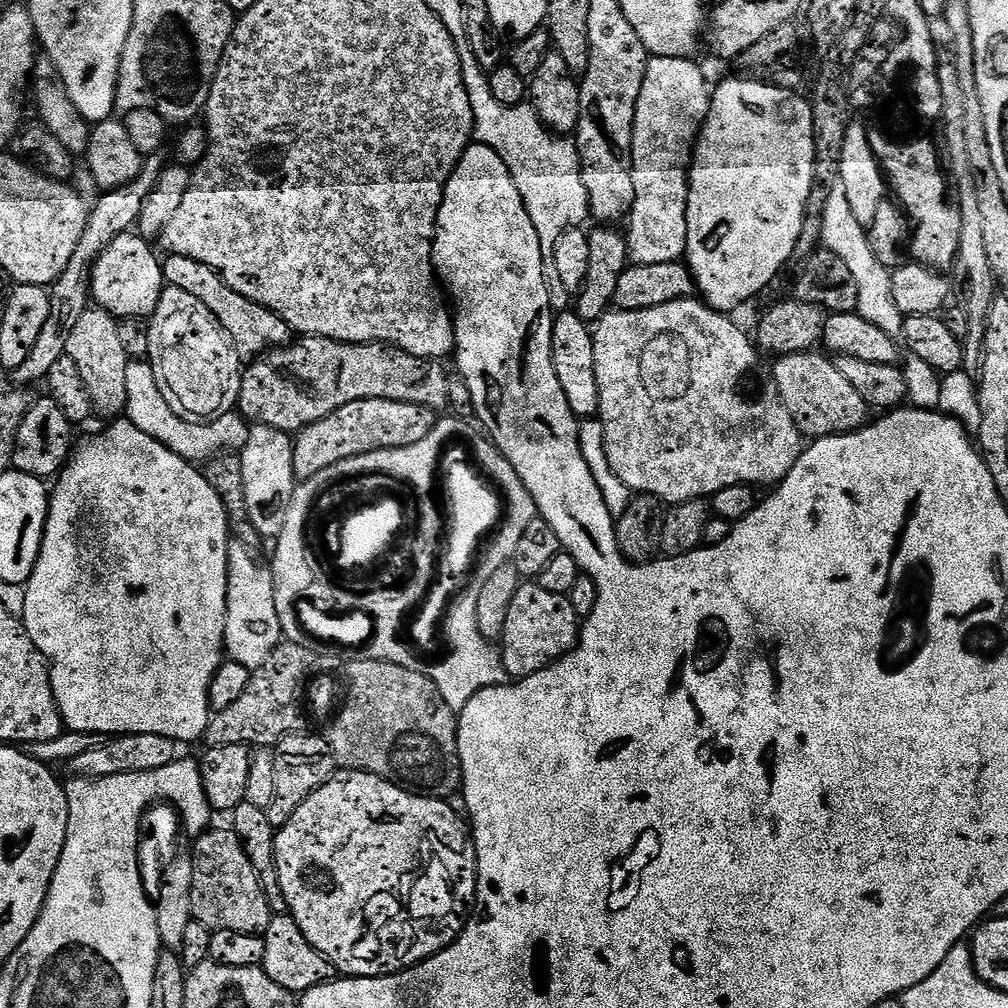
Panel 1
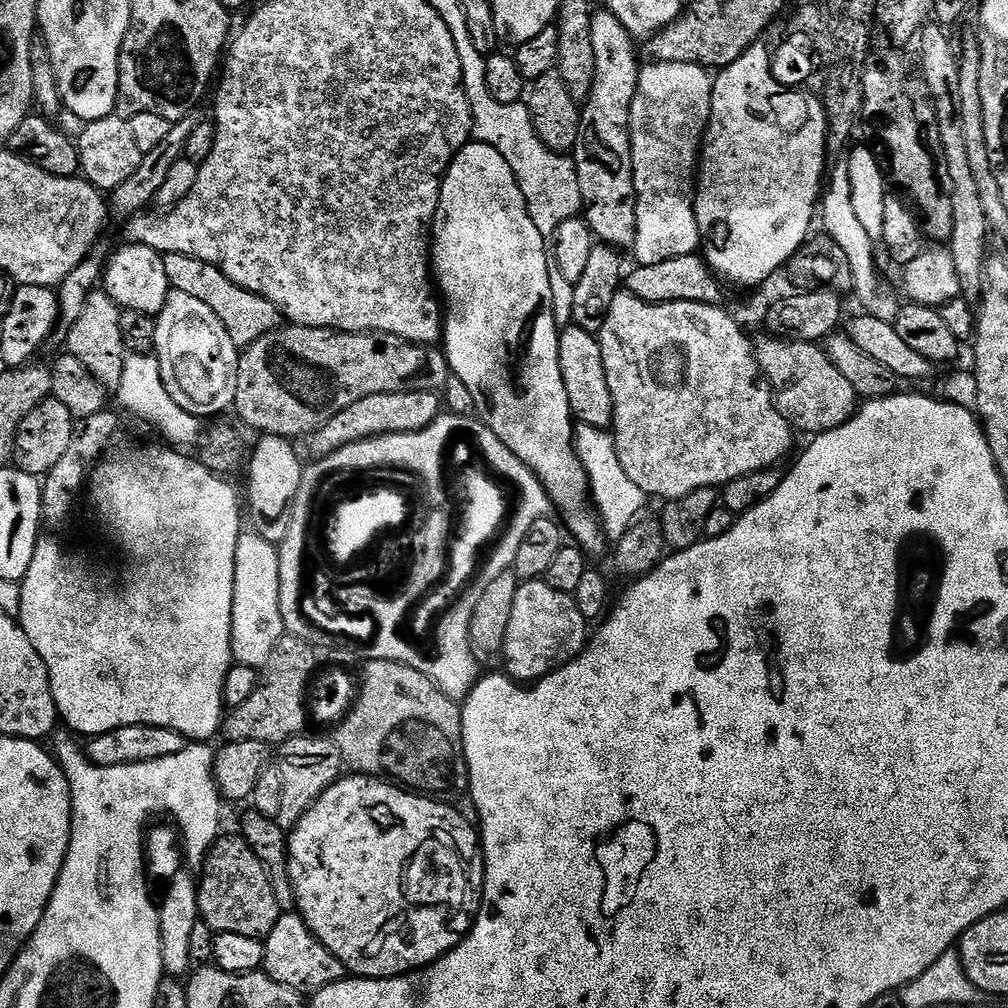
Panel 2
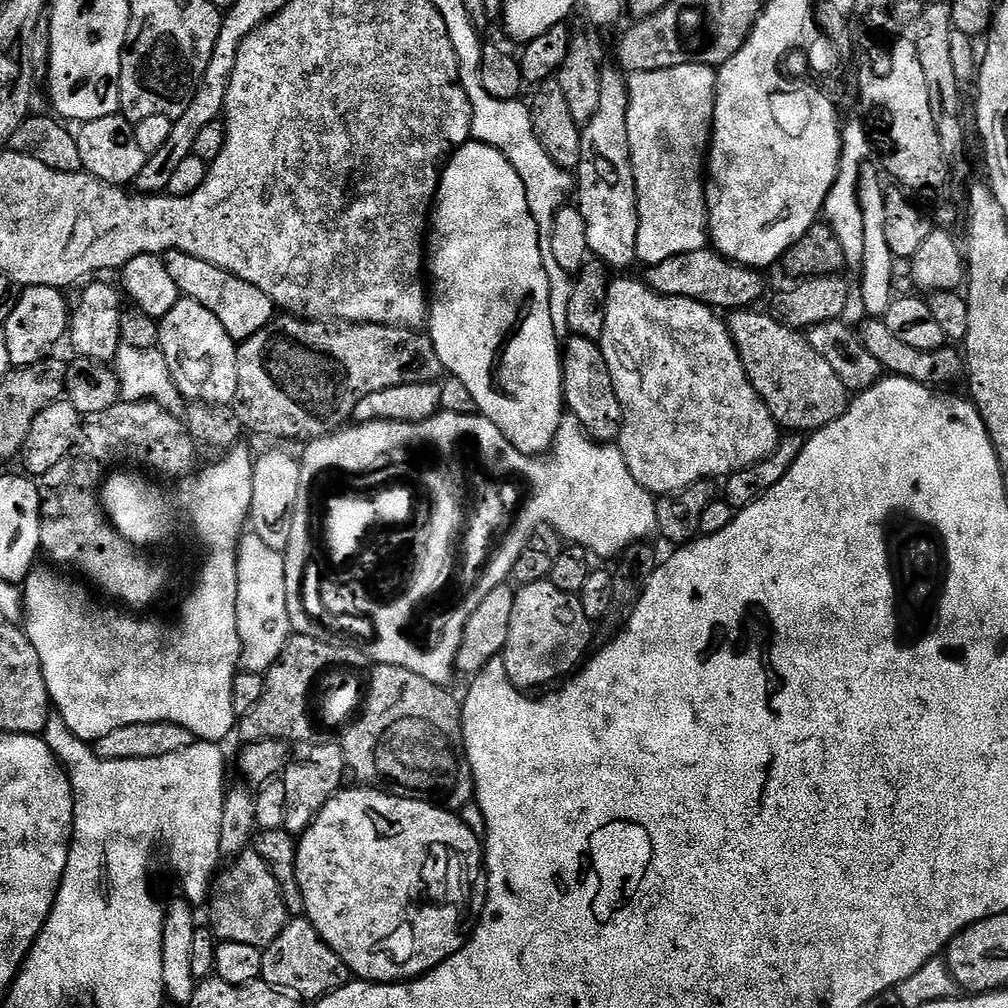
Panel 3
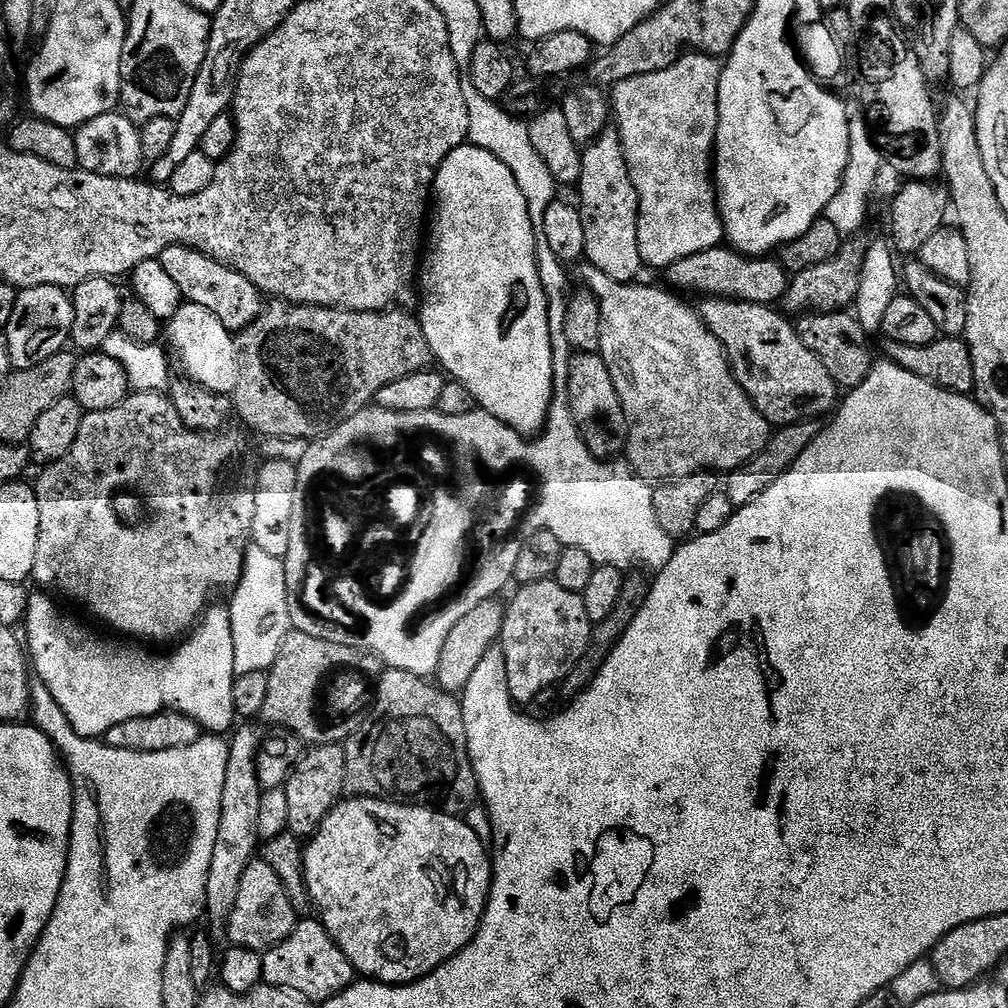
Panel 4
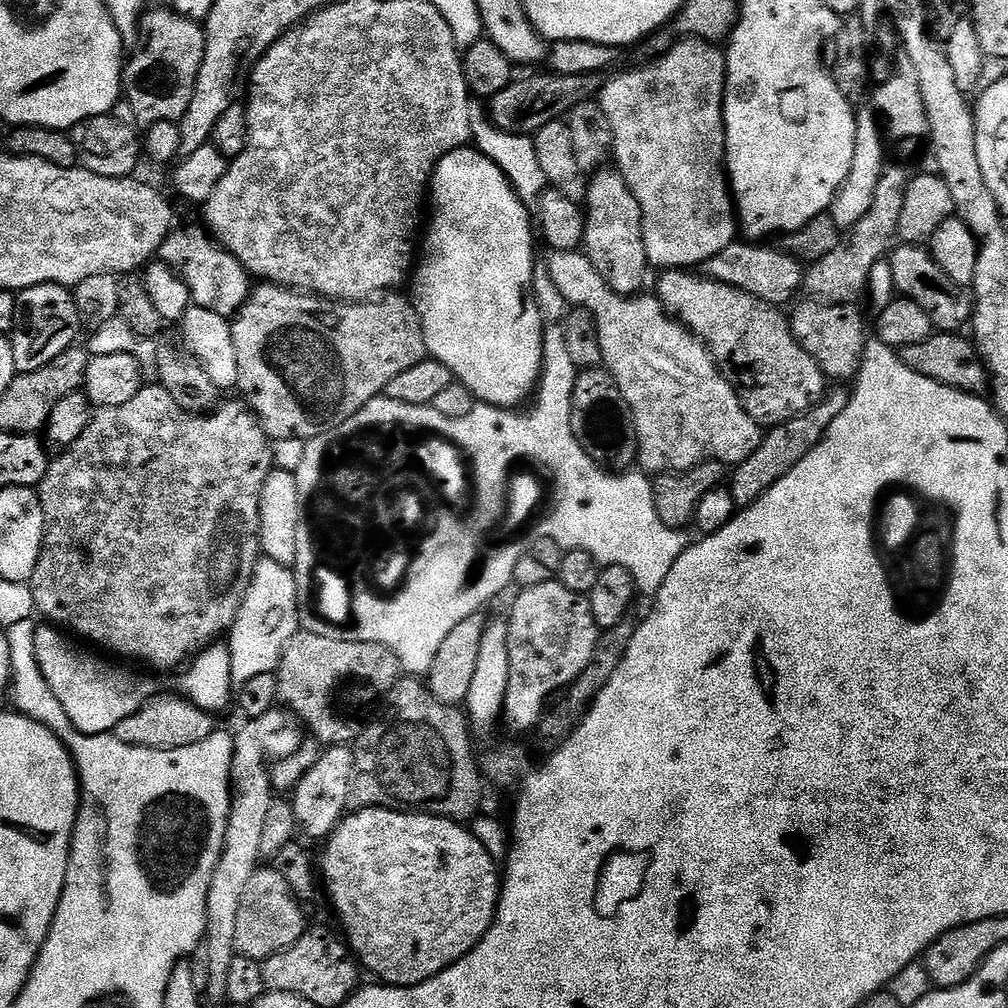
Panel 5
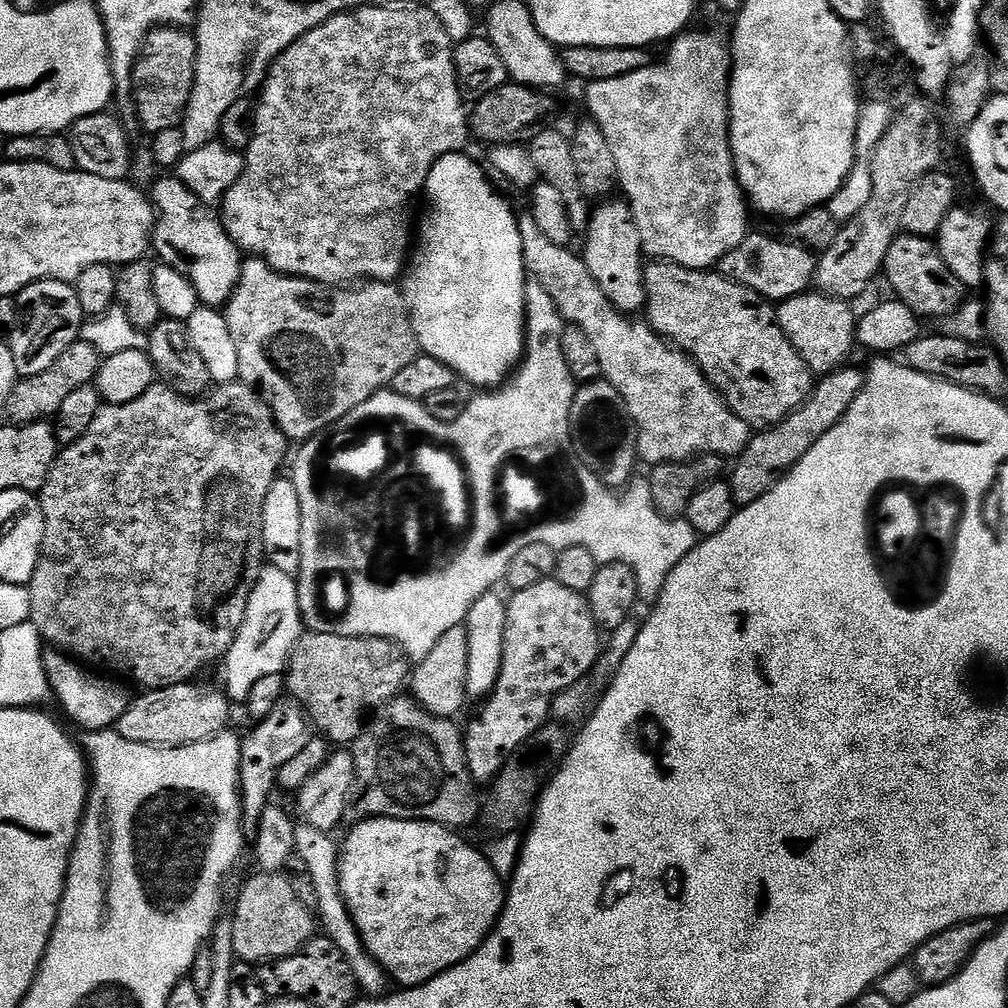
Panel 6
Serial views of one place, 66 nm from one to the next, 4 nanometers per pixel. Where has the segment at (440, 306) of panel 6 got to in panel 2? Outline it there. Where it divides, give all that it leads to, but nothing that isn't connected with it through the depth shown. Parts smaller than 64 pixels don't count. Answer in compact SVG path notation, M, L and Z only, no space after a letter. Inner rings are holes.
M469 142L468 145L466 145L466 147L463 148L461 152L457 154L456 157L454 157L454 159L452 159L452 165L448 167L448 173L444 175L444 181L440 187L440 201L438 202L436 218L432 221L432 235L430 237L430 267L434 273L435 283L438 285L439 295L442 297L443 303L446 305L446 315L442 320L442 351L448 358L448 367L450 369L451 375L457 376L466 386L466 390L470 390L470 394L474 394L474 402L476 403L476 411L478 413L479 419L484 421L484 424L488 427L488 429L490 429L490 431L492 431L494 434L498 434L498 438L503 442L503 444L505 444L505 446L509 448L509 450L513 452L513 454L517 456L518 459L522 461L524 465L526 465L526 467L529 468L529 470L532 471L532 473L535 474L538 479L540 479L540 485L543 486L544 489L546 489L548 492L548 499L552 501L553 505L555 505L557 509L561 508L562 511L568 512L569 529L567 528L567 531L570 533L570 536L570 531L572 531L572 536L574 539L576 539L573 541L575 541L579 547L583 548L585 553L593 554L592 552L602 551L604 544L606 545L606 533L601 525L599 515L597 515L597 513L592 510L587 512L587 508L590 508L590 485L588 482L588 472L586 469L584 469L584 464L581 463L580 456L576 453L574 431L572 432L574 417L572 411L570 410L570 402L566 398L566 386L562 382L562 366L558 366L558 342L560 341L560 329L557 328L555 324L554 302L551 301L550 274L552 273L553 269L550 267L550 248L546 243L545 236L538 232L538 226L534 222L534 218L530 218L530 214L528 213L528 203L522 194L522 190L518 186L514 170L510 170L510 166L506 162L506 158L502 158L502 154L498 154L498 150L494 150L494 146L490 146L489 144L481 144L479 142Z

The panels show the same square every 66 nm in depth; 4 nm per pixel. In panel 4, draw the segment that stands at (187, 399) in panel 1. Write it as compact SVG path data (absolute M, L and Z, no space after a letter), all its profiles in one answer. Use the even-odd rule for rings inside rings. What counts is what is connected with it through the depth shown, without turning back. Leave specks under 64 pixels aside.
M181 303L180 309L173 314L171 320L166 324L166 340L172 343L172 348L176 351L176 356L180 359L180 364L184 367L183 375L196 384L200 384L208 391L232 394L237 391L236 383L238 382L238 366L236 365L236 342L233 333L226 330L226 326L222 326L222 322L218 322L218 318L214 318L214 314L210 314L210 310L204 309L203 306Z

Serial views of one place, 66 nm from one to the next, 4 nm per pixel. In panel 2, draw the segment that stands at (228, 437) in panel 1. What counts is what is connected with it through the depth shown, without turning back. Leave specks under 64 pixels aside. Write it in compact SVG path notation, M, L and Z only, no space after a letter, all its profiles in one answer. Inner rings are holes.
M137 352L125 355L124 365L122 366L122 382L114 389L114 396L120 399L120 404L132 416L137 416L140 420L145 420L152 428L157 428L162 435L165 436L167 443L172 446L184 446L180 444L195 445L202 436L201 417L190 414L186 410L182 410L182 406L178 406L178 402L174 402L174 398L170 398L170 394L166 390L166 386L162 382L162 370L158 366L155 355L138 354Z

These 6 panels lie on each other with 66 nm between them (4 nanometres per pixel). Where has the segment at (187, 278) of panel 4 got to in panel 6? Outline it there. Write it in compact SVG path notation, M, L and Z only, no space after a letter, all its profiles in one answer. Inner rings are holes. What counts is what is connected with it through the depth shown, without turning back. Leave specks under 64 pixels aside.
M164 174L152 184L150 199L158 215L152 234L154 252L163 263L184 273L194 286L201 305L223 309L240 281L242 253L224 231L224 221L215 207L204 204L175 174Z

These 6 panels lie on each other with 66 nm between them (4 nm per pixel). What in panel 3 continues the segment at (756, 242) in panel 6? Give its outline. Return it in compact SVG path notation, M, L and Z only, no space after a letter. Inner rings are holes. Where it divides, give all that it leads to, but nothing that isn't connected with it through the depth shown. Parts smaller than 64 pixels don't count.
M711 246L702 250L694 250L690 254L678 254L674 258L666 258L666 262L658 262L647 269L646 283L653 292L663 296L690 298L700 304L706 304L713 310L748 310L764 296L763 271L755 268L744 268Z

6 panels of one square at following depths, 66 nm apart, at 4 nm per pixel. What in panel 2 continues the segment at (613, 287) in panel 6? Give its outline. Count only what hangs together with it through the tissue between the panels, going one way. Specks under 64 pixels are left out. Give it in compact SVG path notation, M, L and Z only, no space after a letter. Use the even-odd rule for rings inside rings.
M593 11L590 34L594 41L594 86L582 106L580 143L574 152L580 204L584 208L582 219L599 243L628 250L636 240L630 118L642 60L636 57L637 41L613 12Z

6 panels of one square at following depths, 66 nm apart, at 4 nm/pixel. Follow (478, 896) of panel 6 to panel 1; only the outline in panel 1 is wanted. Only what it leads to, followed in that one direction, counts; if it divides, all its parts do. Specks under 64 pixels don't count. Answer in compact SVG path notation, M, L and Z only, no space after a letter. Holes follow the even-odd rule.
M337 771L331 776L286 822L286 826L278 829L276 834L276 865L278 866L278 886L282 886L282 894L286 894L287 915L298 922L302 934L306 934L306 942L314 946L322 954L326 954L329 962L335 966L337 973L344 978L357 976L393 976L395 972L405 972L416 964L421 964L435 952L449 948L460 936L474 911L476 902L476 845L472 843L469 825L465 817L454 814L450 810L447 799L421 794L409 790L394 780L387 780L369 772Z

